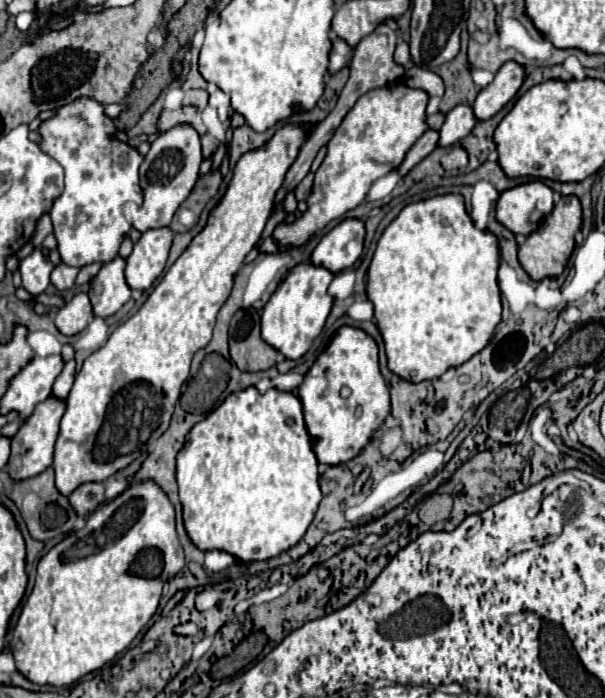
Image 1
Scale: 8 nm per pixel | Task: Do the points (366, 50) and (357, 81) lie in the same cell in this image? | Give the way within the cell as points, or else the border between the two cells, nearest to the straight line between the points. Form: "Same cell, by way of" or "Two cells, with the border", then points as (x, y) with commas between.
Same cell, by way of (371, 65)

